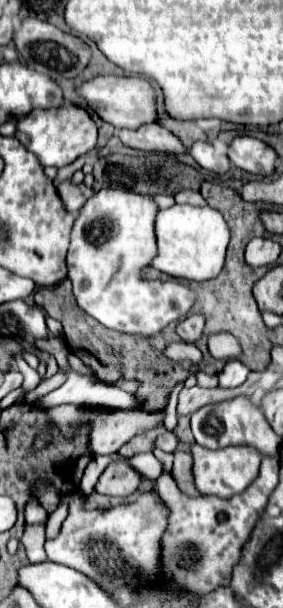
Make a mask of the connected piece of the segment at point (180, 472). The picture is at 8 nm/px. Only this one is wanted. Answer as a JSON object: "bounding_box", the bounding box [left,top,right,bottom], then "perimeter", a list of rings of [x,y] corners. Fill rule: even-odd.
{"bounding_box":[173,452,199,496],"perimeter":[[[175,452],[175,464],[173,464],[173,476],[179,488],[189,496],[199,496],[191,484],[191,456],[185,452]]]}

